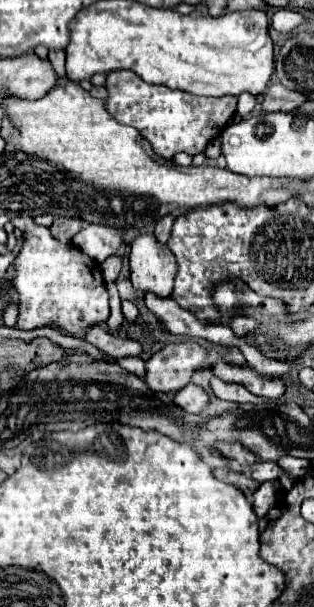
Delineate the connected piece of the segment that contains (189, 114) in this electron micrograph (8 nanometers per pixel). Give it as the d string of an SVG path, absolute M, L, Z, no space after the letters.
M129 70L111 72L107 76L107 90L109 98L105 106L111 116L121 124L137 128L161 158L173 158L179 152L201 152L215 136L221 134L221 128L235 116L237 108L235 96L195 96L191 92L173 90L163 84L147 84Z

